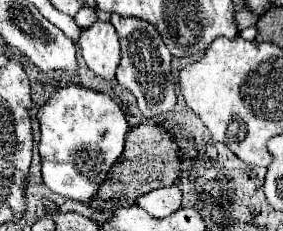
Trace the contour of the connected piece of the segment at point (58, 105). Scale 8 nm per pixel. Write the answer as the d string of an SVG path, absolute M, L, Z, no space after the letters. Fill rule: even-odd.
M66 85L38 107L36 117L40 121L38 149L42 155L42 179L46 187L66 199L94 203L94 191L122 155L124 135L130 129L122 109L108 93Z

